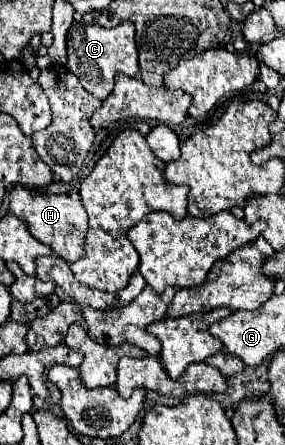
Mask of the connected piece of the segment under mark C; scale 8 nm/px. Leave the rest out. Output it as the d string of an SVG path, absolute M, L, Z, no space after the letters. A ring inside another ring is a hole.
M123 21L113 29L103 29L99 25L73 23L67 33L67 55L69 55L69 71L77 75L79 83L97 99L105 101L105 97L113 91L115 73L137 75L137 47L135 47L135 29L131 21Z

